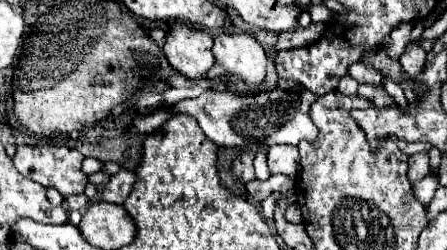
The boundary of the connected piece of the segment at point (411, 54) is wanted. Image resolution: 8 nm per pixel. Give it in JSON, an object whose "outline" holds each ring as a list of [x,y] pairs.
{"outline":[[[410,42],[404,56],[400,58],[400,64],[402,68],[414,78],[414,76],[420,76],[424,70],[424,62],[426,62],[426,52],[418,46],[418,42]]]}

